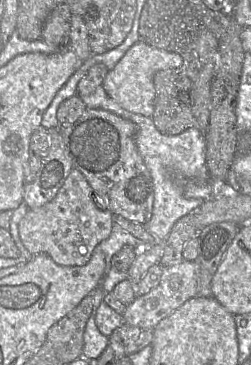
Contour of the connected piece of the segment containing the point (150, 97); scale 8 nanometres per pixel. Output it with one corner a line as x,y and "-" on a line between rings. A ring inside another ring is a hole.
138,41
128,49
114,68
108,71
102,87
122,108
152,118
156,98
154,75
161,70
179,68
182,64
183,58
178,53
161,50

